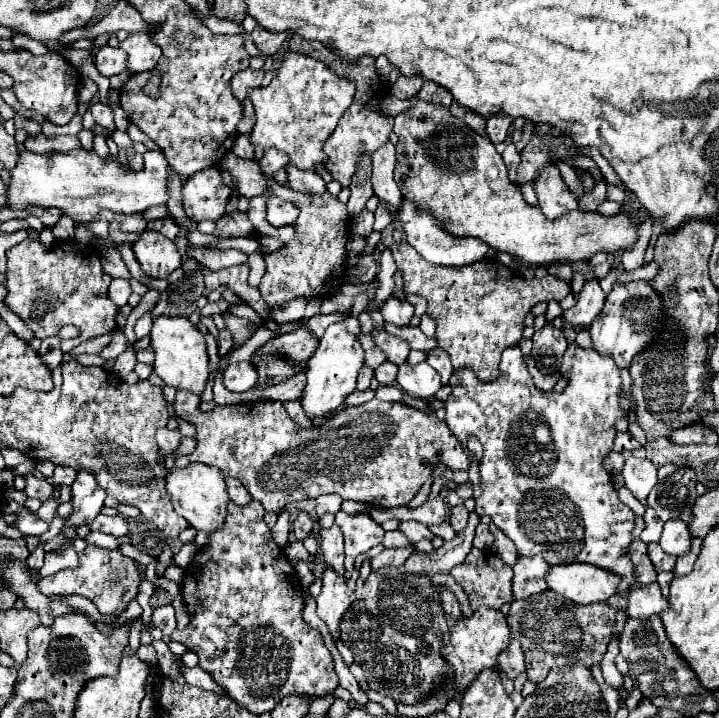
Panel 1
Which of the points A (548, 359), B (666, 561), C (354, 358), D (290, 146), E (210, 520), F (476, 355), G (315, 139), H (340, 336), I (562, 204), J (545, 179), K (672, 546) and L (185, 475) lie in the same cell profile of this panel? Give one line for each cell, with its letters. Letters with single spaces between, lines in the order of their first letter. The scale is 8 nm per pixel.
A
B
C H
D G
E L
F
I J
K

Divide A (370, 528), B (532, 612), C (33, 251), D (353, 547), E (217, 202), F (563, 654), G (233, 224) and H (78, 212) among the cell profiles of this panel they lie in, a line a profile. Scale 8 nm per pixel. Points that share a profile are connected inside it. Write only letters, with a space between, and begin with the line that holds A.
A D
B F
C
E
G
H

